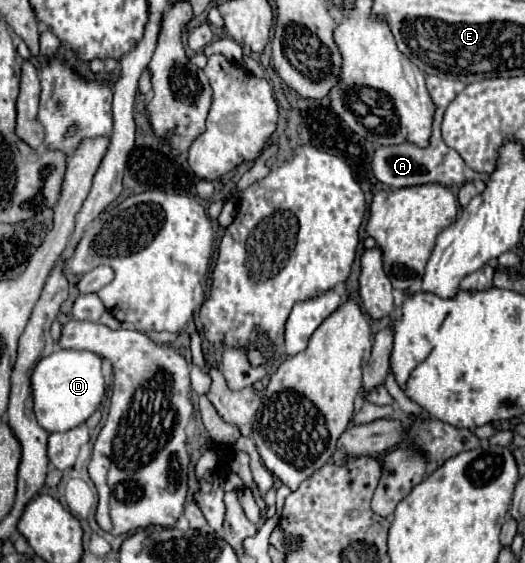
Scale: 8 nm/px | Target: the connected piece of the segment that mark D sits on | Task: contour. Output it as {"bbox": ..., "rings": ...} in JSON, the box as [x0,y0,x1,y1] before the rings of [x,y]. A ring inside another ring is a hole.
{"bbox":[32,349,106,431],"rings":[[[56,349],[48,357],[42,357],[32,371],[32,397],[36,421],[48,431],[68,431],[84,423],[100,405],[106,391],[106,381],[102,375],[102,359],[92,351],[76,349]]]}

